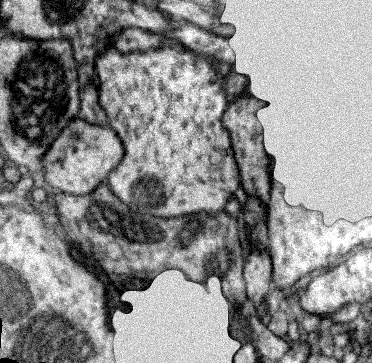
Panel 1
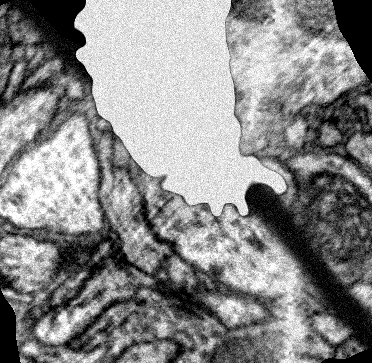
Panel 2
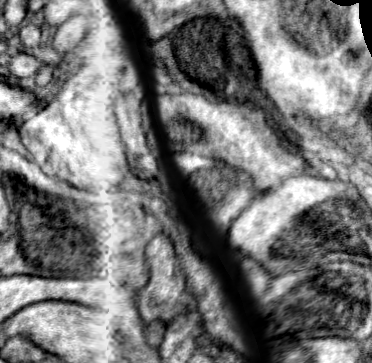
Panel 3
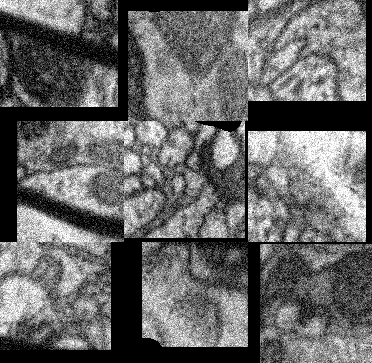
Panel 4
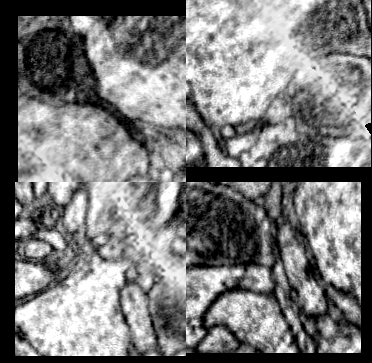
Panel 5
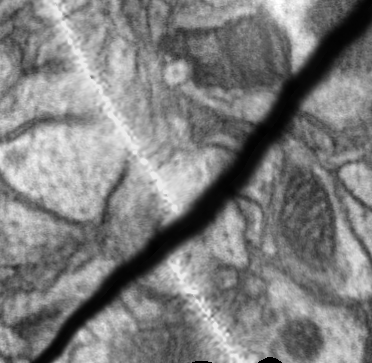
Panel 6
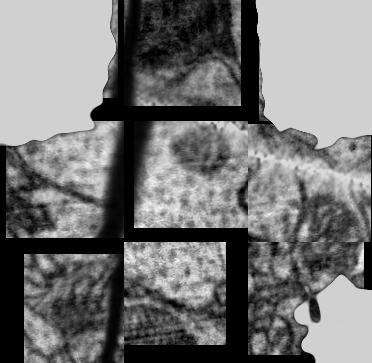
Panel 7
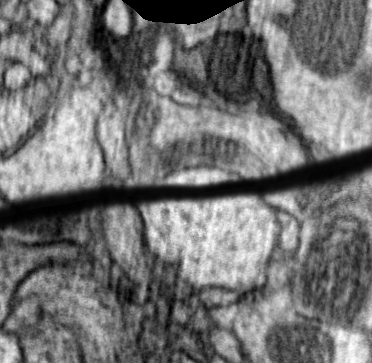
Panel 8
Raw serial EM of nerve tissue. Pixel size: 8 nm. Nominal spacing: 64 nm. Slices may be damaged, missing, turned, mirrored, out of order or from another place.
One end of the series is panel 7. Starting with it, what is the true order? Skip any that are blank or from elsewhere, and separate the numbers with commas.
7, 6, 2, 1, 4, 8, 5, 3

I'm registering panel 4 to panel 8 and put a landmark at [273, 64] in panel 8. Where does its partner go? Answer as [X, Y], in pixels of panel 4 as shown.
[146, 64]

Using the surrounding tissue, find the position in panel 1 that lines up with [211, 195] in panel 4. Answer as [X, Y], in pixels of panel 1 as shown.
[258, 309]

